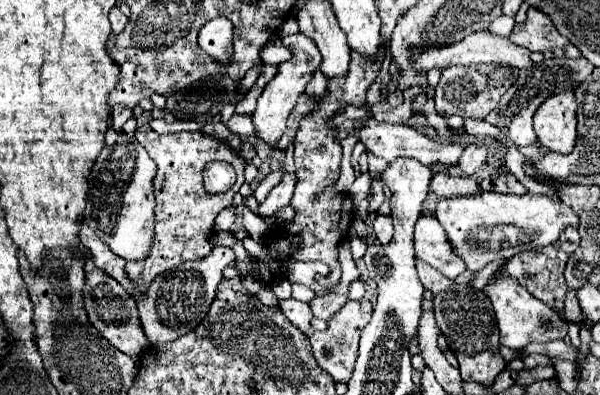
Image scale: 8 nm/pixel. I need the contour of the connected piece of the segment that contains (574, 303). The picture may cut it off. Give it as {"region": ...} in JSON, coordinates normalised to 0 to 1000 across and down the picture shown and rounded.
{"region":[[[945,737],[945,752],[942,752],[942,813],[972,828],[972,792],[968,792],[968,777],[965,777],[962,737]]]}

